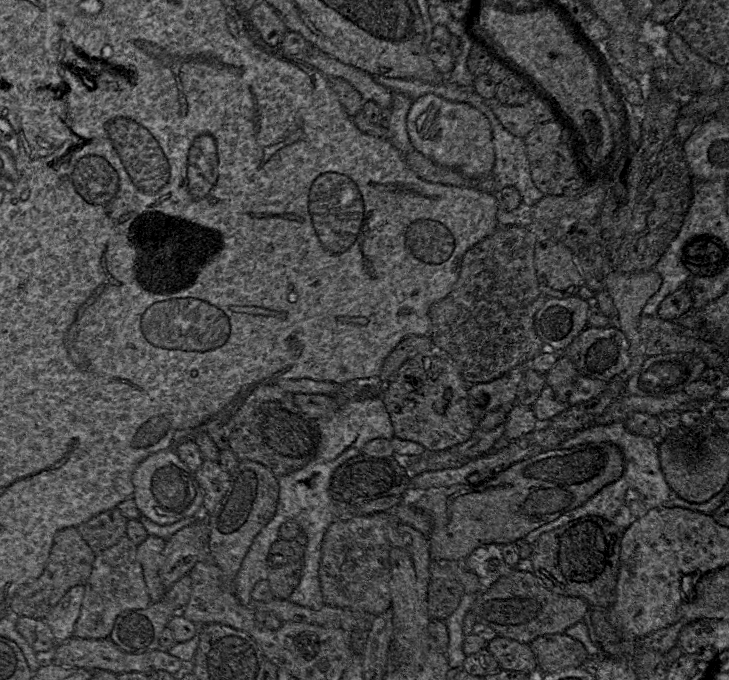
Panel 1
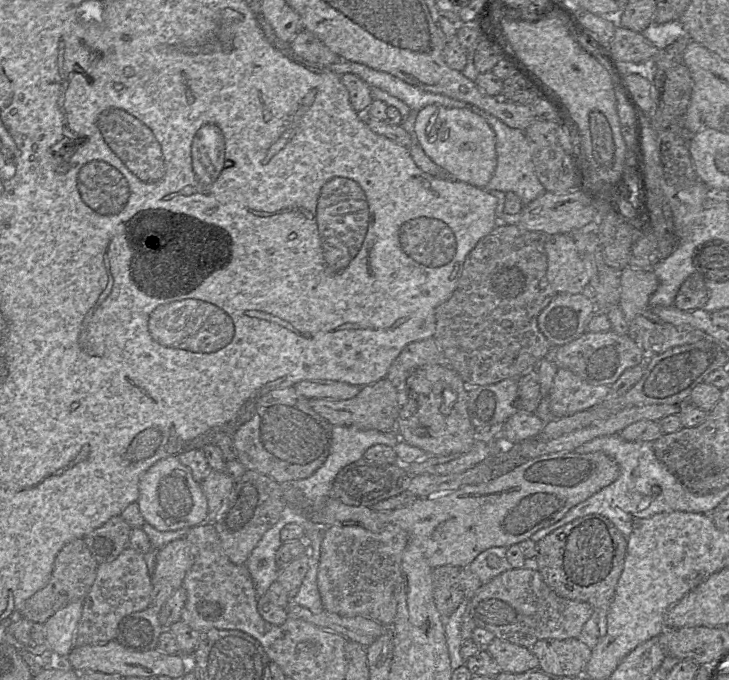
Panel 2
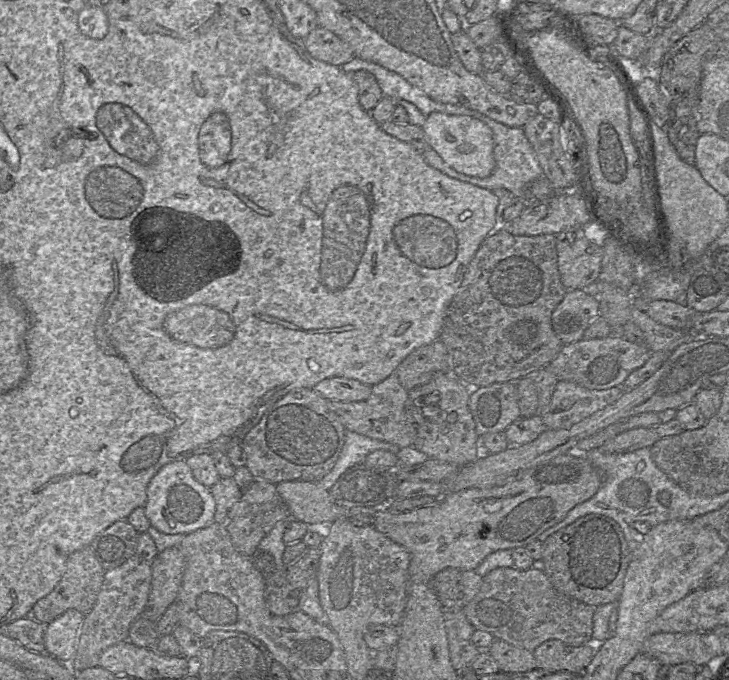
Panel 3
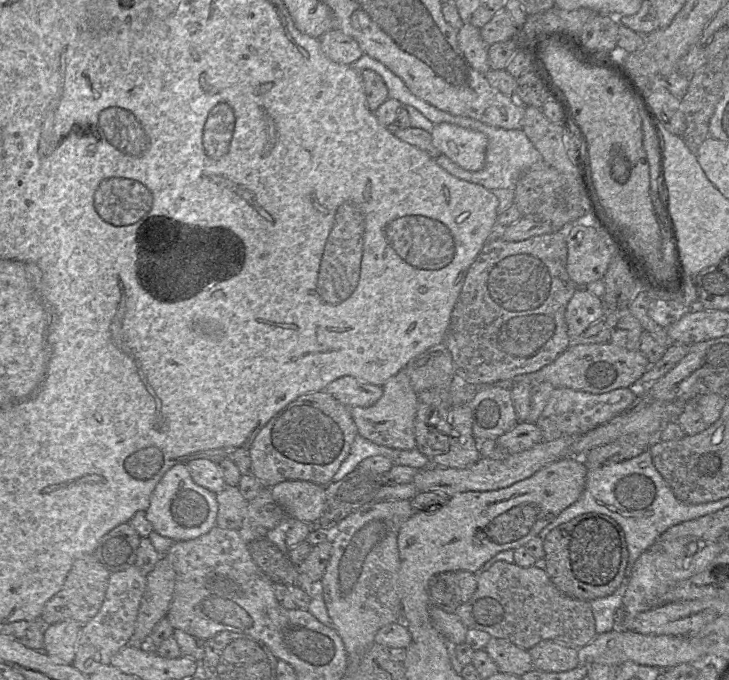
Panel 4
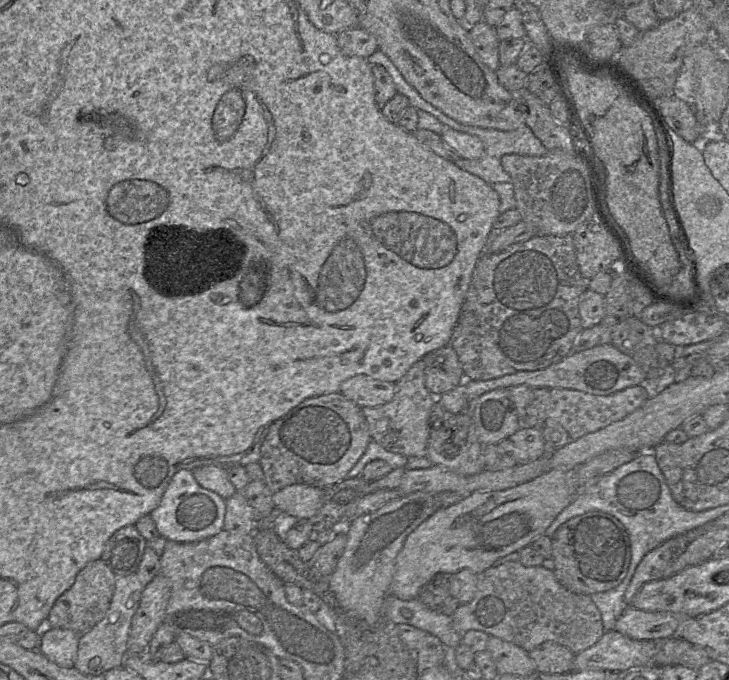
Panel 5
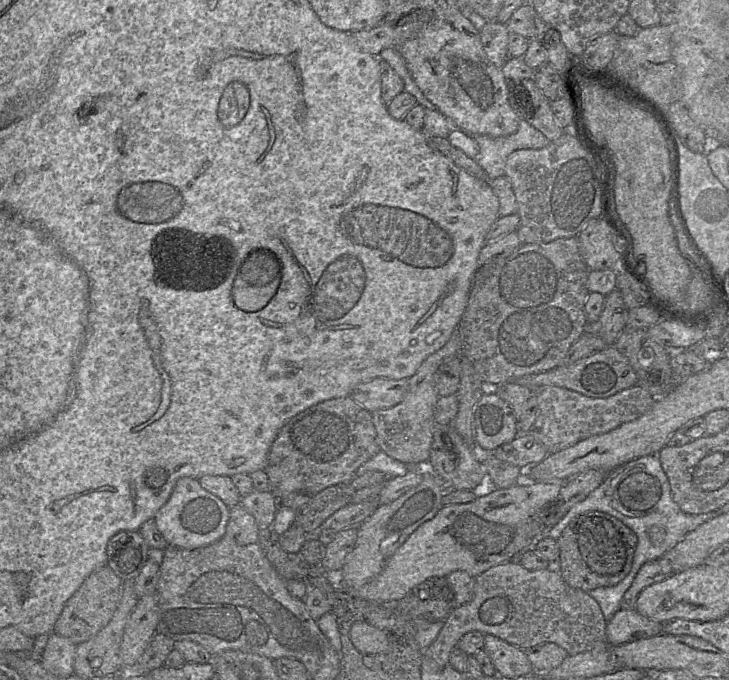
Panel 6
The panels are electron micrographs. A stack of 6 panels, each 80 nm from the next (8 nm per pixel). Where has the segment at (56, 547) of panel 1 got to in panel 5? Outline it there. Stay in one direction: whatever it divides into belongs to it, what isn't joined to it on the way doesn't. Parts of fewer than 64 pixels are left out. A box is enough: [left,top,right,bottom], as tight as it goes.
[45,560,117,636]

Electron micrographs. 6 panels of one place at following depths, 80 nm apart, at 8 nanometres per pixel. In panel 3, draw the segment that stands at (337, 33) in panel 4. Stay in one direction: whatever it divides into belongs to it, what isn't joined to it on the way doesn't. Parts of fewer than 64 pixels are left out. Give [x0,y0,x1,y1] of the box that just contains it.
[304,27,355,67]

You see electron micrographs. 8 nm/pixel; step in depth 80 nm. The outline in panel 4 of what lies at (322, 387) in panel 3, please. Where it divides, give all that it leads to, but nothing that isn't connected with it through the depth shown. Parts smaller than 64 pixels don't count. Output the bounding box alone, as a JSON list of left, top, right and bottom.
[323,375,383,407]

